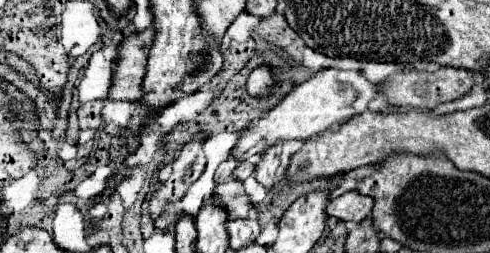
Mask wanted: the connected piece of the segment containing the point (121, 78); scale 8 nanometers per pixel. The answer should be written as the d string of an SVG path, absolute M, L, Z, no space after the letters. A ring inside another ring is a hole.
M154 25L142 33L132 33L122 41L122 57L118 57L118 73L110 87L112 101L140 101L142 81L146 75L148 51L154 43Z

